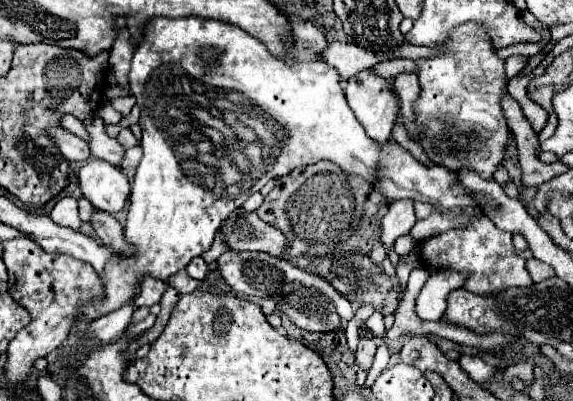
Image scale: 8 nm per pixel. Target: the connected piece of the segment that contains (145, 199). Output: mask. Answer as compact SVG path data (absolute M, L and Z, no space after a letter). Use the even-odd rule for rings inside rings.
M195 16L175 20L153 18L145 26L143 40L133 54L129 74L131 94L137 98L137 104L141 108L139 124L143 130L143 158L133 178L131 206L125 224L125 242L133 246L133 254L115 252L117 262L109 262L109 266L105 268L105 278L101 278L103 298L95 298L93 302L89 302L89 306L85 306L77 320L93 322L113 310L119 310L121 306L125 306L123 302L133 302L133 290L137 290L137 278L141 278L141 274L167 280L175 272L183 270L195 256L211 248L219 224L233 210L243 206L243 202L251 194L259 192L269 180L281 178L299 166L309 166L319 160L331 160L347 174L365 178L373 186L373 190L381 192L389 200L411 198L415 202L427 202L431 206L447 210L444 213L434 211L426 219L415 223L410 235L417 242L437 236L449 228L467 228L473 218L485 216L487 206L497 208L497 204L489 196L465 190L455 172L441 166L421 164L395 140L381 142L381 146L377 146L377 142L371 142L353 110L349 110L341 82L343 78L327 62L295 60L293 64L285 64L271 56L265 50L263 42L237 26ZM209 48L221 50L221 58L211 66L205 66L199 54L201 50ZM217 144L227 146L221 158L215 154Z

